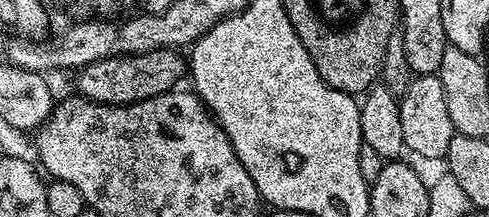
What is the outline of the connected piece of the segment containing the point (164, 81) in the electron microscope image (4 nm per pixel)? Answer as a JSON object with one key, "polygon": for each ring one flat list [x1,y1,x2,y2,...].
{"polygon":[[157,48,153,52,143,52,139,56,120,54,110,56,101,62,78,69,74,73,74,91,86,100,98,104,132,104,157,94,165,94,176,87,179,79,185,76,185,60,178,51,170,48]]}

